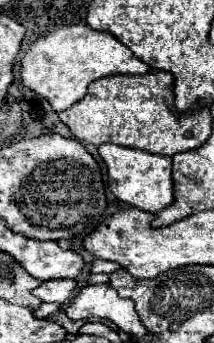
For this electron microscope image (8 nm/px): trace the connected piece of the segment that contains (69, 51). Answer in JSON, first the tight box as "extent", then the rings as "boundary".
{"extent":[20,25,150,113],"boundary":[[[88,25],[58,27],[52,33],[40,37],[36,43],[32,43],[26,55],[20,59],[22,85],[44,97],[56,113],[66,111],[76,101],[80,101],[86,95],[88,85],[100,77],[118,73],[142,75],[146,71],[150,71],[150,67],[142,63],[114,35],[94,31]]]}

